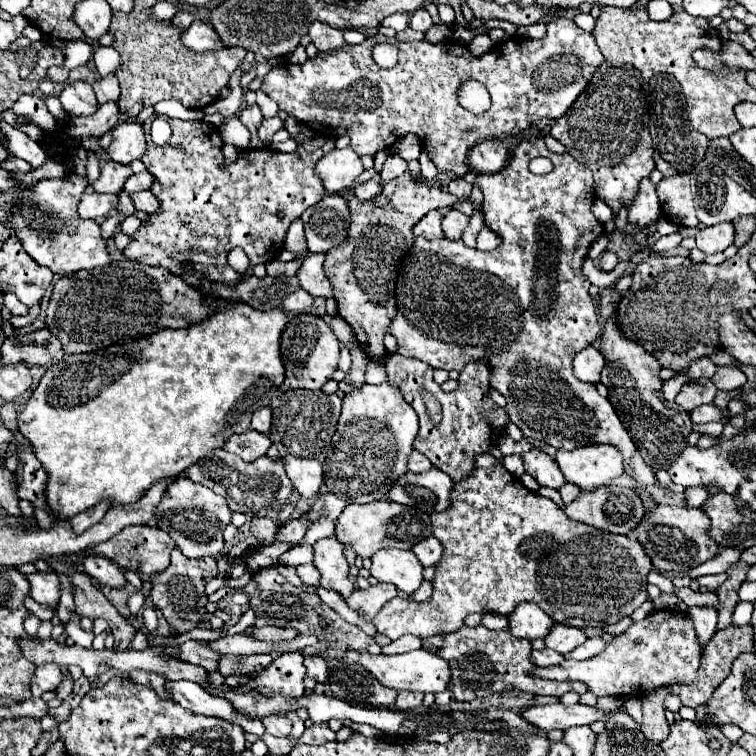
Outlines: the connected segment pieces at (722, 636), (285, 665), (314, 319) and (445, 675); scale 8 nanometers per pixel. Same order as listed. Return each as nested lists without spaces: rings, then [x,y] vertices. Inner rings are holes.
[[[751,622],[745,624],[745,626],[731,624],[725,630],[717,630],[715,636],[711,638],[711,642],[703,648],[703,662],[701,662],[701,666],[697,670],[697,678],[693,682],[689,682],[689,684],[671,686],[673,694],[677,694],[681,698],[681,702],[683,702],[683,706],[689,706],[689,708],[697,708],[701,704],[707,704],[713,690],[729,676],[733,660],[743,652],[753,652],[753,626],[751,626]]]
[[[285,652],[277,656],[267,668],[263,668],[251,682],[251,688],[257,688],[261,694],[287,694],[289,698],[303,696],[303,678],[305,666],[301,652]]]
[[[293,314],[281,340],[281,354],[285,364],[285,382],[281,392],[295,388],[321,388],[331,374],[337,370],[339,362],[339,340],[335,338],[331,326],[317,314]]]
[[[423,648],[407,652],[407,654],[393,654],[393,656],[385,656],[385,654],[369,654],[363,652],[359,658],[359,664],[365,666],[379,682],[383,682],[383,686],[393,688],[393,690],[411,690],[411,692],[443,692],[449,688],[451,682],[451,668],[449,664],[433,654],[427,652]]]

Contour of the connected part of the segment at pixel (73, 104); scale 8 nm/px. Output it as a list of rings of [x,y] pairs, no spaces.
[[[77,80],[77,82],[71,82],[63,88],[61,96],[59,96],[63,108],[69,112],[69,114],[75,114],[75,116],[83,116],[83,114],[93,114],[97,110],[97,100],[95,100],[95,94],[93,94],[93,88],[89,82],[83,82],[83,80]]]

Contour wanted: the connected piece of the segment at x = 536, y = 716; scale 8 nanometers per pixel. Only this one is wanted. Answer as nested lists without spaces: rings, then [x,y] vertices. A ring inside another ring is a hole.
[[[535,704],[519,710],[519,716],[527,720],[529,724],[549,732],[549,730],[567,730],[571,726],[579,724],[591,724],[595,720],[605,720],[607,714],[597,710],[595,706],[583,706],[583,704],[573,704],[573,706],[563,706],[563,704]]]

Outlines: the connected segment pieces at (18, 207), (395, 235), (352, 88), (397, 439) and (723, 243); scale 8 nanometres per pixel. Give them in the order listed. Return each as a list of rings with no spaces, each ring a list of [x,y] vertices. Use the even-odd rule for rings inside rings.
[[[77,174],[39,180],[31,188],[21,190],[19,200],[11,208],[11,216],[5,220],[5,226],[15,232],[15,238],[23,244],[27,254],[39,266],[47,266],[55,274],[73,274],[77,270],[89,270],[109,262],[107,242],[101,238],[99,224],[95,220],[83,220],[77,212],[79,198],[85,188],[87,178]]]
[[[409,172],[395,180],[383,182],[381,194],[389,198],[385,208],[373,206],[371,200],[359,202],[355,194],[347,196],[351,210],[349,236],[327,254],[325,264],[327,276],[333,282],[337,312],[353,328],[359,346],[371,360],[379,360],[383,354],[387,354],[383,336],[389,334],[389,322],[395,316],[395,278],[403,254],[407,254],[407,250],[413,246],[415,234],[411,234],[411,228],[415,222],[419,222],[419,218],[423,218],[429,210],[447,210],[457,202],[469,202],[475,208],[471,196],[459,198],[425,182],[415,182],[411,180]]]
[[[553,18],[547,22],[547,32],[543,38],[523,38],[511,36],[501,42],[497,48],[483,56],[473,56],[465,44],[451,38],[445,42],[431,44],[427,40],[421,42],[397,42],[399,62],[393,68],[379,68],[373,60],[373,46],[387,42],[387,36],[371,36],[365,42],[343,48],[335,48],[329,52],[319,52],[317,58],[309,58],[305,64],[281,64],[271,68],[271,72],[263,78],[261,90],[273,98],[281,110],[289,116],[295,116],[301,124],[317,132],[325,138],[335,138],[347,134],[351,138],[351,148],[359,156],[375,156],[379,150],[389,150],[399,138],[413,132],[421,140],[423,152],[435,162],[437,170],[449,170],[457,176],[465,176],[469,172],[469,152],[475,144],[483,140],[503,140],[511,134],[519,134],[531,124],[537,124],[541,118],[555,120],[563,116],[577,94],[583,92],[591,74],[601,66],[603,54],[599,52],[595,38],[589,32],[583,32],[569,18]],[[475,78],[483,82],[491,94],[491,108],[483,114],[471,114],[457,102],[457,88],[461,82]]]
[[[363,384],[361,388],[347,392],[337,430],[331,438],[333,452],[323,462],[323,484],[327,492],[347,504],[367,504],[385,498],[387,486],[407,472],[407,454],[413,450],[417,430],[417,414],[405,402],[403,394],[399,394],[395,384]]]
[[[723,222],[723,224],[715,224],[709,228],[701,228],[695,236],[697,240],[697,248],[703,250],[705,254],[715,254],[715,252],[723,252],[729,244],[733,244],[735,238],[735,228],[731,222]]]

